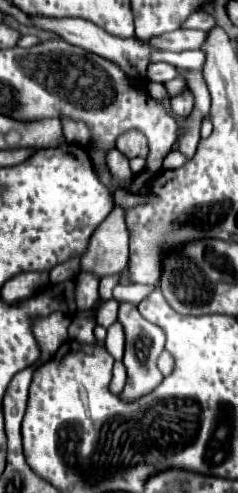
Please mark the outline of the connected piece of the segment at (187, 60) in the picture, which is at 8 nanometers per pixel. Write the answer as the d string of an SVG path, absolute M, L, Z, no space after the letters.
M154 49L150 53L150 63L164 61L172 63L180 69L192 69L192 71L202 71L206 55L202 49L192 49L192 51L164 51L164 49Z

